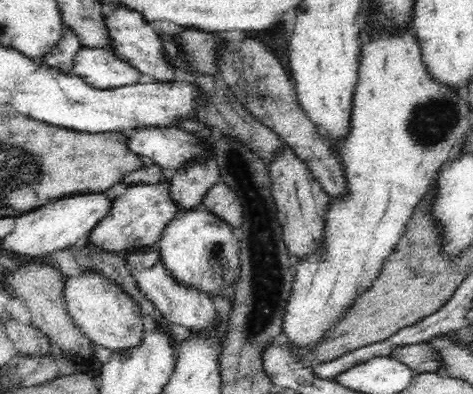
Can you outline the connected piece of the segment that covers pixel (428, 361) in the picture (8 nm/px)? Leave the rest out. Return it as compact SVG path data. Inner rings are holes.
M427 342L401 345L393 349L389 356L410 366L418 373L439 373L441 371L441 363L436 357L435 348L431 348L431 344Z

